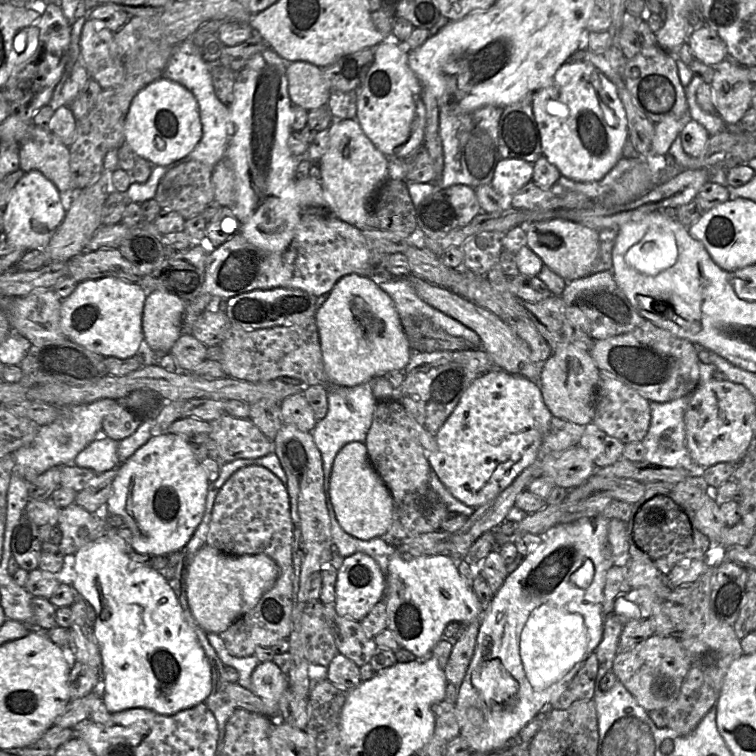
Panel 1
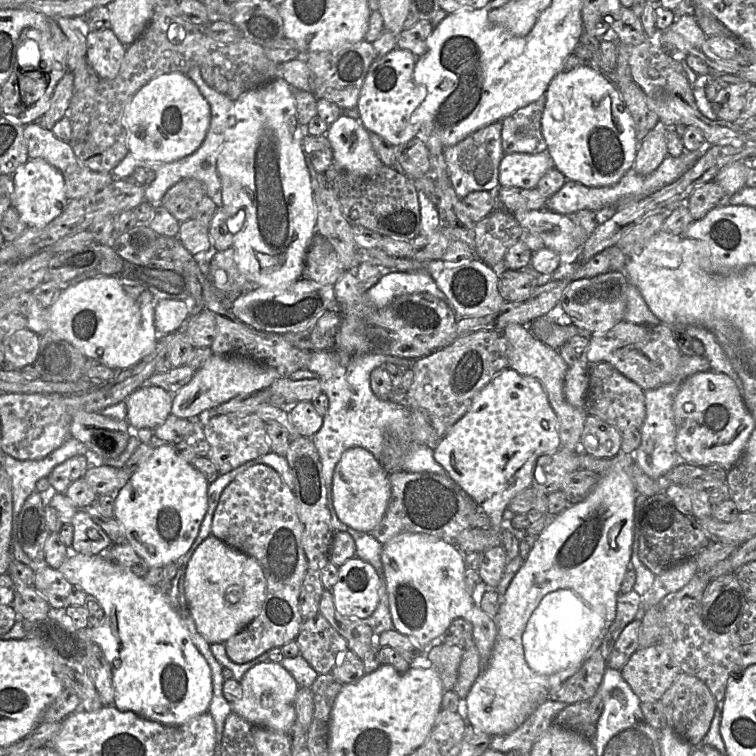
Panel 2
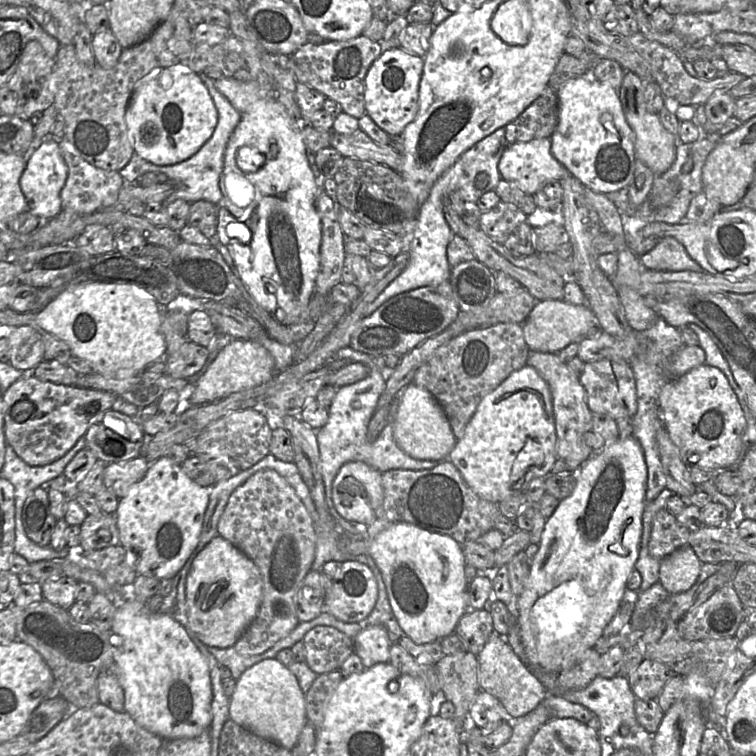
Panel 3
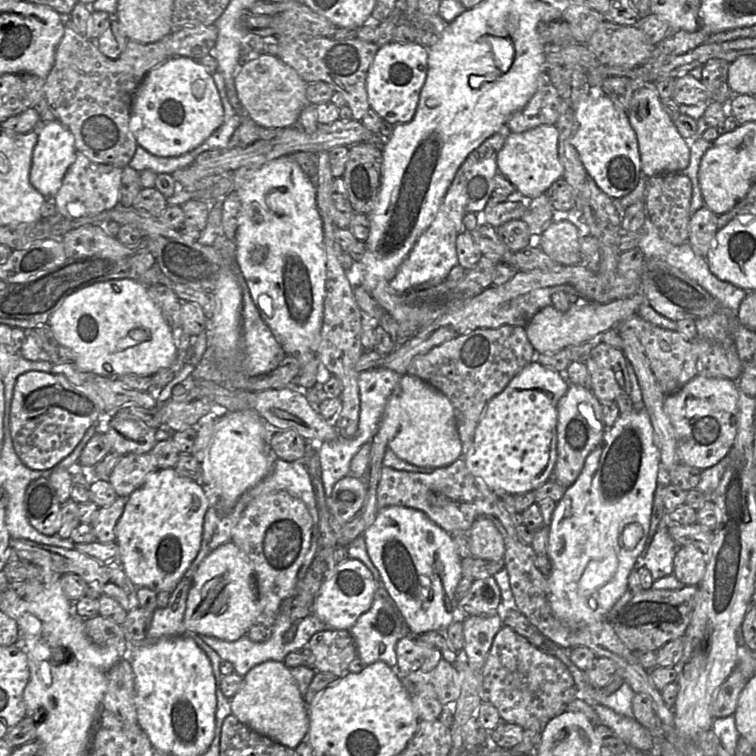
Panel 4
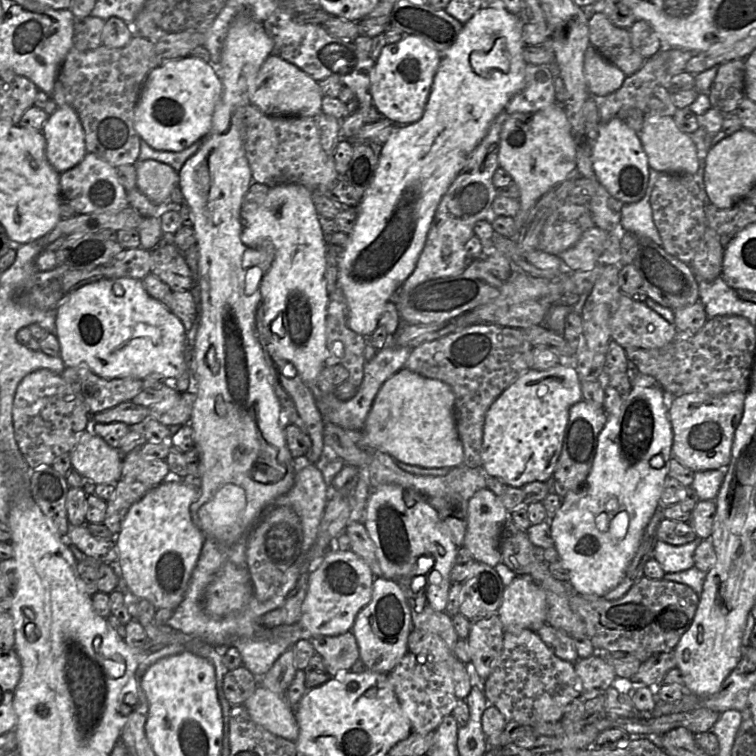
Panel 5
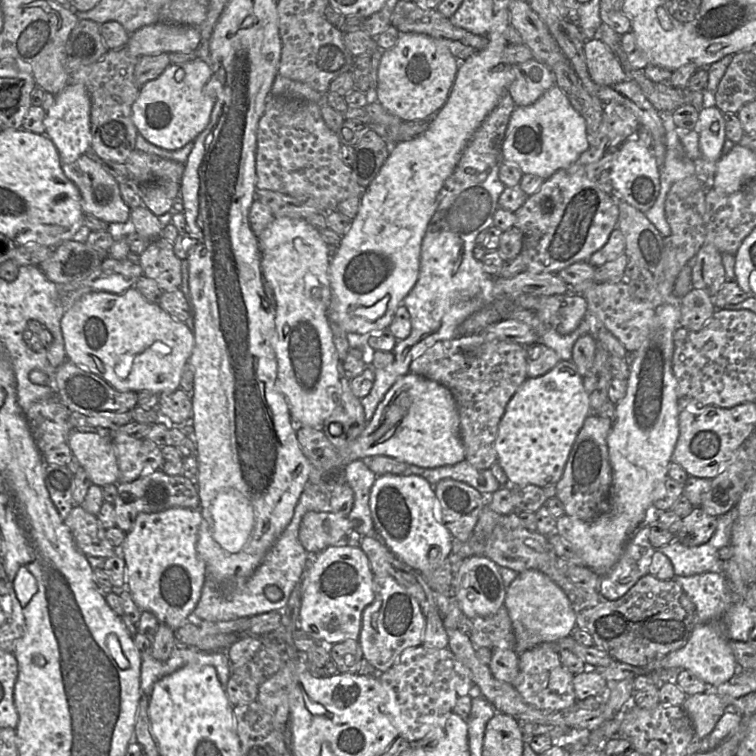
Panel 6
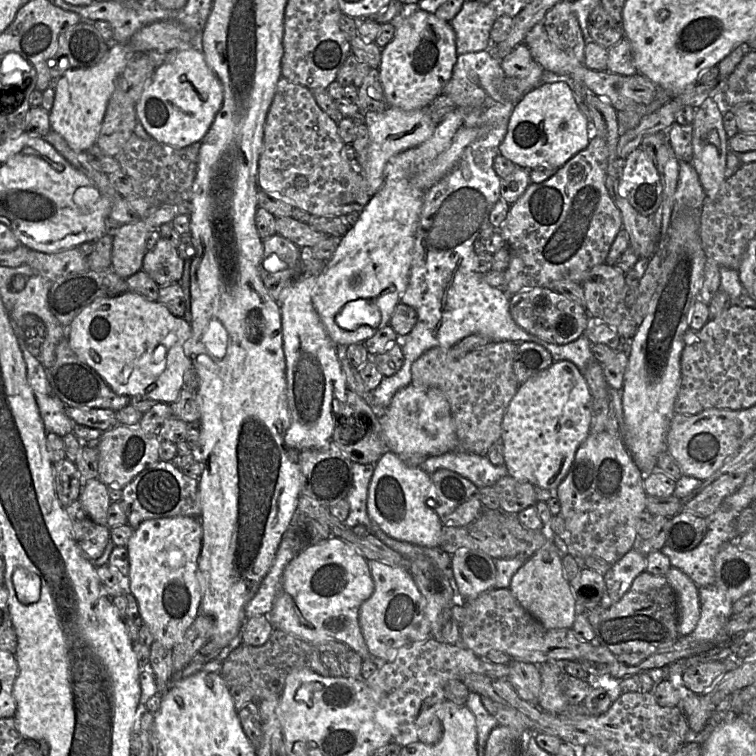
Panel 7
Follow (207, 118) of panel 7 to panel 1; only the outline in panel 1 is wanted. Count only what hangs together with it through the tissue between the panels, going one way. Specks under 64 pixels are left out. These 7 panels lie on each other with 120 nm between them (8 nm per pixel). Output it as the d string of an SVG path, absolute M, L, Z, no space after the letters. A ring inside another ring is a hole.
M162 76L148 84L133 99L126 116L124 143L151 164L174 166L196 147L202 134L199 105L193 93Z

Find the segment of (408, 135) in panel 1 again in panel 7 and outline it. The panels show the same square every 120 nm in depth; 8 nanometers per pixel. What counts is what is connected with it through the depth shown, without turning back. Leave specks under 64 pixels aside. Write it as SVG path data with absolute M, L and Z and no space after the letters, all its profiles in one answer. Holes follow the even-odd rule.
M417 9L401 23L396 29L393 40L382 49L379 71L389 107L397 107L405 111L428 108L451 79L457 57L455 32L450 23L437 18L435 14Z

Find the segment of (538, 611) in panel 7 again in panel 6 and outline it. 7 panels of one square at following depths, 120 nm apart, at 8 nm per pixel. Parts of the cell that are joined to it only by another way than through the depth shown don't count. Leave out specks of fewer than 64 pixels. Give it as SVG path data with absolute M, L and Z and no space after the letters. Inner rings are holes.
M526 570L506 589L504 606L509 614L514 636L514 651L518 655L544 642L554 643L571 635L576 626L575 613L564 591L538 570Z

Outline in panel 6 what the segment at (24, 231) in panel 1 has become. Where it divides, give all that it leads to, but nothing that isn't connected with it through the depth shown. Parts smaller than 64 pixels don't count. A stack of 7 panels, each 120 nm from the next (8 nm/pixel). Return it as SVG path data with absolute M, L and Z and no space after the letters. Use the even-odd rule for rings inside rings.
M81 83L67 84L55 96L55 101L46 112L44 118L45 135L47 135L58 150L61 165L72 163L80 156L91 151L90 97Z

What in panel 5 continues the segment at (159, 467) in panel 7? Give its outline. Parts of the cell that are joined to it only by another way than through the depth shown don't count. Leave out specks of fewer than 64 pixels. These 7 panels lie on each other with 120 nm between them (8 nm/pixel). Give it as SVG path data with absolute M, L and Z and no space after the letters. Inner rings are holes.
M119 480L117 482L113 494L107 500L106 515L103 522L115 537L121 530L122 521L129 508L152 488L140 481Z

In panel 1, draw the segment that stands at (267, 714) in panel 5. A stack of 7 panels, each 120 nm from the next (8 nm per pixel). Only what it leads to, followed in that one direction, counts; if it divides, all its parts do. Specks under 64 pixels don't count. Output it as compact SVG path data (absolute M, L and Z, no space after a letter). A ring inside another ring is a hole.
M272 661L258 663L251 674L250 691L264 701L269 716L278 716L279 699L288 688L287 675Z

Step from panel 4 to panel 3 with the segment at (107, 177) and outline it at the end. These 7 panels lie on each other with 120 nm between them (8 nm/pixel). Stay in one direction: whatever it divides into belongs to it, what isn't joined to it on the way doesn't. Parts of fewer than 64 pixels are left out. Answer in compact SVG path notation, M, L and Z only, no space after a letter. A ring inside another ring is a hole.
M58 139L59 147L68 167L68 175L61 190L62 209L79 215L91 214L98 210L113 207L125 181L119 171L105 170L84 160L64 139Z

